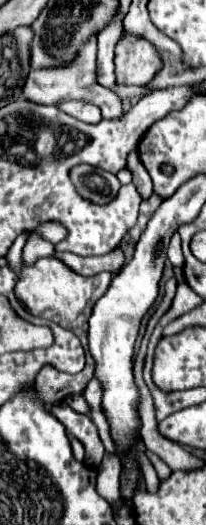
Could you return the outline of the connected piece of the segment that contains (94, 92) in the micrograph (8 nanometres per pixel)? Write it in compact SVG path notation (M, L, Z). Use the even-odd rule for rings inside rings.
M93 36L79 52L77 60L73 60L69 66L63 68L51 68L51 70L33 70L23 86L23 96L29 98L29 102L37 102L37 104L61 104L67 100L87 100L91 104L97 104L103 112L103 118L119 118L123 114L123 106L121 106L121 98L99 86L95 80L95 58L97 58L97 38Z

